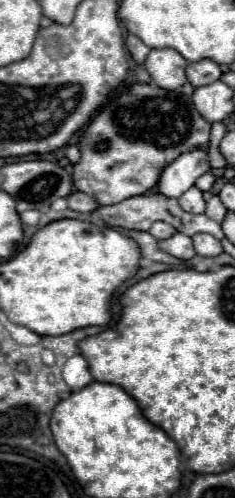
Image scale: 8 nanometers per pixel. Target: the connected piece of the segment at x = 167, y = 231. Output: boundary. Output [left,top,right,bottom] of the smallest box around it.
[149,221,175,239]

